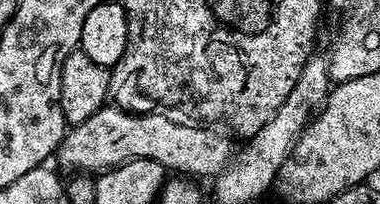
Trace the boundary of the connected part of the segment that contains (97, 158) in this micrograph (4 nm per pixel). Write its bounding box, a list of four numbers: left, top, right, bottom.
[56,103,232,179]

